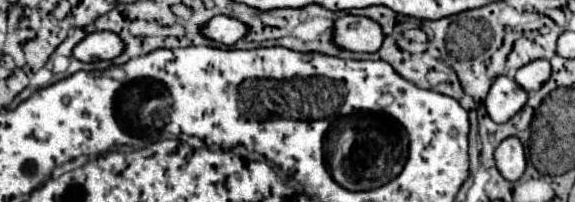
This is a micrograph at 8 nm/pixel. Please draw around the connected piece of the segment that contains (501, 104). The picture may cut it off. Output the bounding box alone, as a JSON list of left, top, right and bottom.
[485,76,527,122]

